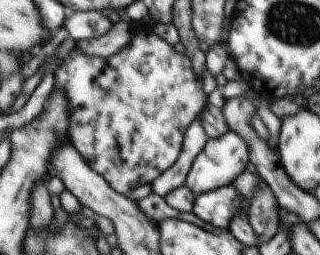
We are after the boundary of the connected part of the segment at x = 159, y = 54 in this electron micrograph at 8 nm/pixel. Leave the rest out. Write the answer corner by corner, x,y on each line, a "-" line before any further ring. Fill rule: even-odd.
144,27
144,33
132,33
130,42
117,52
106,58
91,57
82,54
75,50
70,50
66,53
61,63
55,68
53,72
53,88
62,89
65,92
67,103
69,104
69,130
68,142
77,149
78,154
84,161
109,185
118,193
127,195
130,190
142,185
150,184
157,176
160,176
167,168
170,168
177,159
178,153
181,149
181,142
183,141
183,132
188,128
188,125
196,119
201,110
205,108
206,95
203,91
203,84
201,78
197,78
197,74
193,71
190,59
185,53
178,54
172,46
165,41
165,39
158,38
152,31
152,28

